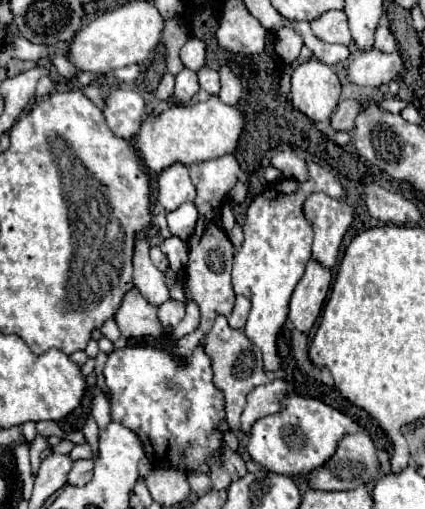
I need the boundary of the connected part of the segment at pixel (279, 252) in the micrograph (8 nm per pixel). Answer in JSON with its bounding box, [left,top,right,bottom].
[233,163,343,373]

